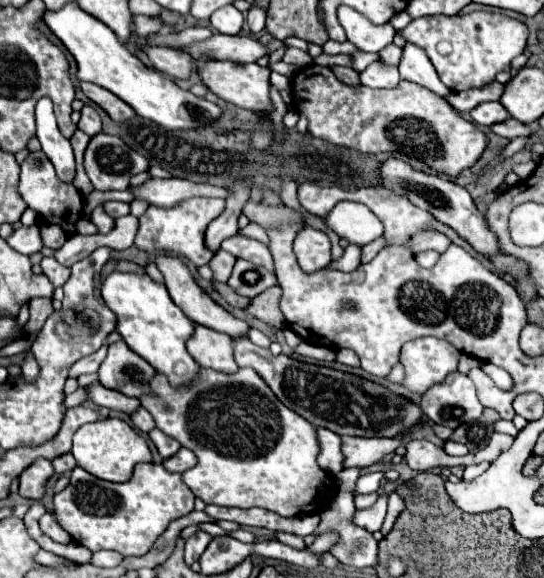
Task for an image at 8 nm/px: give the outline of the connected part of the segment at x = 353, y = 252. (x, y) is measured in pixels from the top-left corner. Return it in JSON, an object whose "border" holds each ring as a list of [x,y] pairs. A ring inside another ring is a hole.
{"border":[[[350,244],[346,250],[344,250],[344,256],[336,262],[330,262],[328,264],[332,270],[342,270],[342,272],[352,272],[360,266],[360,248]]]}

